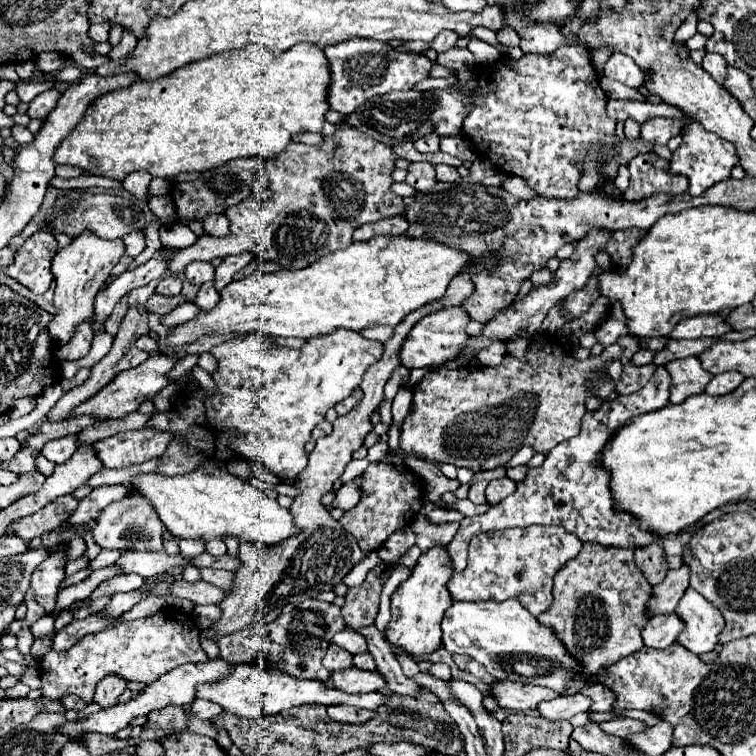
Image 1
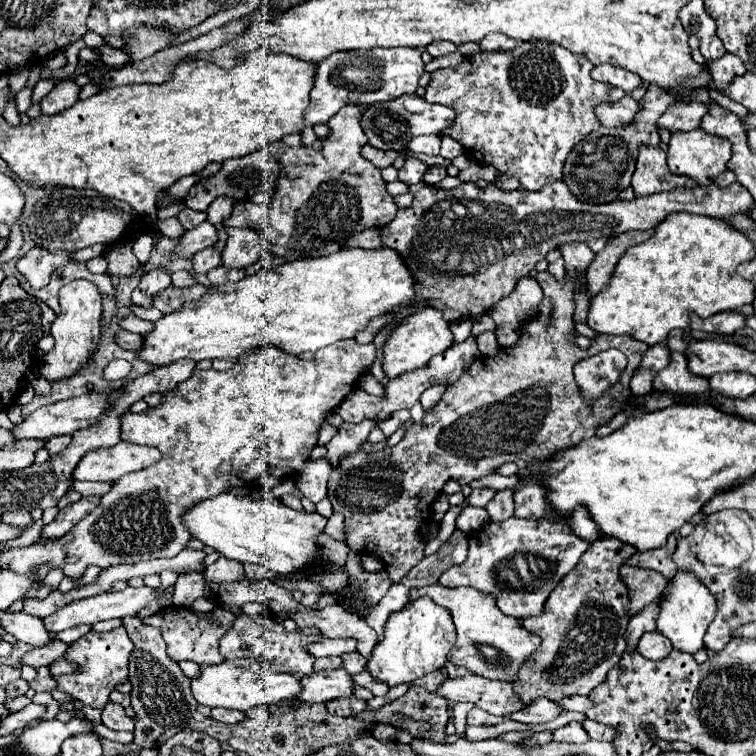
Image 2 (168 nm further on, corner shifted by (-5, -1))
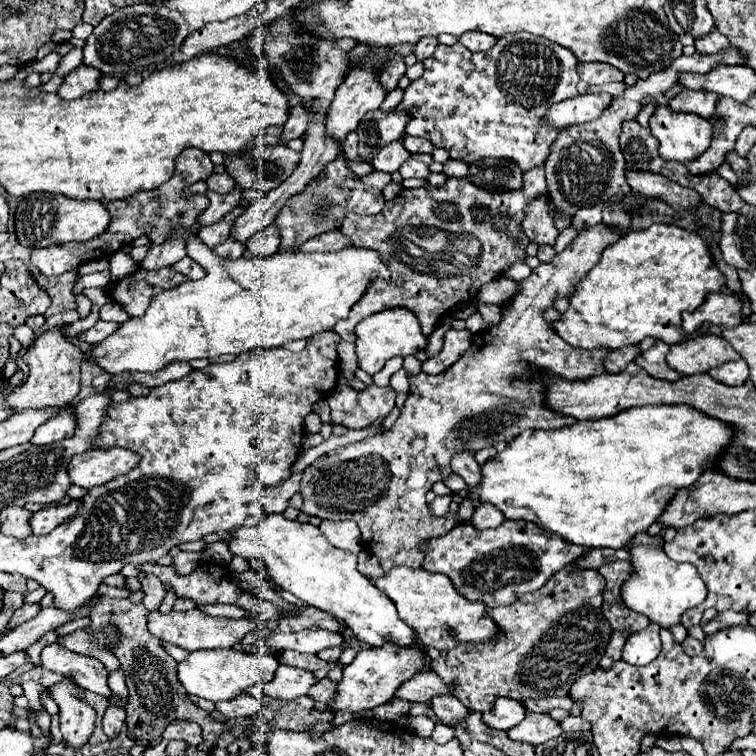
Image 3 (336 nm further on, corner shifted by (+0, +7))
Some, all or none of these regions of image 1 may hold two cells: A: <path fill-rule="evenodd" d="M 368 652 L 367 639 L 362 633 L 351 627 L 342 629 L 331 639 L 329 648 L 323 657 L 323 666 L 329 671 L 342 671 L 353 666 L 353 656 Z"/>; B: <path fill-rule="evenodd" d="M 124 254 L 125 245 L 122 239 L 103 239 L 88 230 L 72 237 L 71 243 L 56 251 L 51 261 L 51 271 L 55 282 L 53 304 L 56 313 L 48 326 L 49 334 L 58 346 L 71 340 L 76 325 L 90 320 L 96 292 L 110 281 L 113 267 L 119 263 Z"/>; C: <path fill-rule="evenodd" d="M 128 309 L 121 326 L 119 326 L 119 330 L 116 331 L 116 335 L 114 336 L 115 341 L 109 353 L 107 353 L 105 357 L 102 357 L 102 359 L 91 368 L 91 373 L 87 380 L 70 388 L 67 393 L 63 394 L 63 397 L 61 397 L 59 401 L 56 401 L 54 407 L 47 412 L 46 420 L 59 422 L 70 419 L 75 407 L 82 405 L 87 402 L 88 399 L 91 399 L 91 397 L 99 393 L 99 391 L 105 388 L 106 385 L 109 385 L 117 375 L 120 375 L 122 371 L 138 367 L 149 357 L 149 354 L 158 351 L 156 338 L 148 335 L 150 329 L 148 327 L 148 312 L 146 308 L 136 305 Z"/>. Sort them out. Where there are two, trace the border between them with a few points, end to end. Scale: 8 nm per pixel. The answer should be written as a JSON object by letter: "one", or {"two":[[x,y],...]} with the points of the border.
{"A":{"two":[[331,643],[337,644],[353,655]]},"B":"one","C":{"two":[[147,334],[141,334],[136,339],[135,344],[139,349],[144,350],[148,354]]}}

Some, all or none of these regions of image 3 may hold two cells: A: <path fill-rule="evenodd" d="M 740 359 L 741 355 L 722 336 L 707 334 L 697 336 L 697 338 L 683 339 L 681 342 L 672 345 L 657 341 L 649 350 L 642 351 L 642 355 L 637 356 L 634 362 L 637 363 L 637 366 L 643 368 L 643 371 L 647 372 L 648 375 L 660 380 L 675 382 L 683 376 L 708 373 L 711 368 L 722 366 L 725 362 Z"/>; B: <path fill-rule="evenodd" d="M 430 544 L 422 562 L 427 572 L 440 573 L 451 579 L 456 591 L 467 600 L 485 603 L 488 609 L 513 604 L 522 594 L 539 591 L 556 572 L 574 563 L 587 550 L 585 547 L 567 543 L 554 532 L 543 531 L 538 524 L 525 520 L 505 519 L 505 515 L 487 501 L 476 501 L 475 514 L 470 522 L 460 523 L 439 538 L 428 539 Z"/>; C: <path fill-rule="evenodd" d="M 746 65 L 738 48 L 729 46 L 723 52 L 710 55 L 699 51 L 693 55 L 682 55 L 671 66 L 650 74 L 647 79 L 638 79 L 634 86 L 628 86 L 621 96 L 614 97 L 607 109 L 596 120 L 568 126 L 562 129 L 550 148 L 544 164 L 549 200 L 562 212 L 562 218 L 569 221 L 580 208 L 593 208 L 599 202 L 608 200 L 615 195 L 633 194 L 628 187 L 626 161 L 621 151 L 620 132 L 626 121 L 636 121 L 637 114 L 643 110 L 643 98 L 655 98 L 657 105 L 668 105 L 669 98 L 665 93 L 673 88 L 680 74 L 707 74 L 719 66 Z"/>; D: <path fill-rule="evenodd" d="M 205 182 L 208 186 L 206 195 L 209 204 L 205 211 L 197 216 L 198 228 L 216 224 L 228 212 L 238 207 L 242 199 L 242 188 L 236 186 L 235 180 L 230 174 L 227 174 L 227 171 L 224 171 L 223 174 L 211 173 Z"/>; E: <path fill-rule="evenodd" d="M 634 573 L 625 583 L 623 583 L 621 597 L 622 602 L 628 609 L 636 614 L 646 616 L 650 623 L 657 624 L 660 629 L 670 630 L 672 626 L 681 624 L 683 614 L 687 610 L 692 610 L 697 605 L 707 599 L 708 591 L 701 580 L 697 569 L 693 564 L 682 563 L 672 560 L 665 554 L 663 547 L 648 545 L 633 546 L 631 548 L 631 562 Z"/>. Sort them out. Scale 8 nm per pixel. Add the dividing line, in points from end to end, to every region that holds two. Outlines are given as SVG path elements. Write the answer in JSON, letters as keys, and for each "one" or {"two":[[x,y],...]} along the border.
{"A":{"two":[[670,345],[665,357],[666,362],[684,375]]},"B":{"two":[[505,520],[496,527],[487,528],[476,527],[470,522]]},"C":"one","D":{"two":[[235,184],[230,192],[219,193],[208,190]]},"E":"one"}

